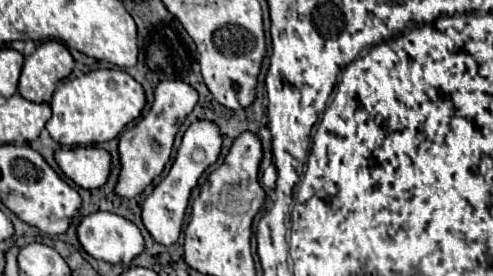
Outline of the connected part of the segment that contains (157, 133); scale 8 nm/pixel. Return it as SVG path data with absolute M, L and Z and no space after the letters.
M165 79L165 81L157 83L155 99L153 99L149 113L119 137L121 175L119 175L119 183L115 187L115 193L119 197L125 197L125 199L137 197L157 175L161 175L165 163L171 157L173 139L179 131L179 125L193 111L197 101L199 101L197 91L191 85L187 85L185 81Z

